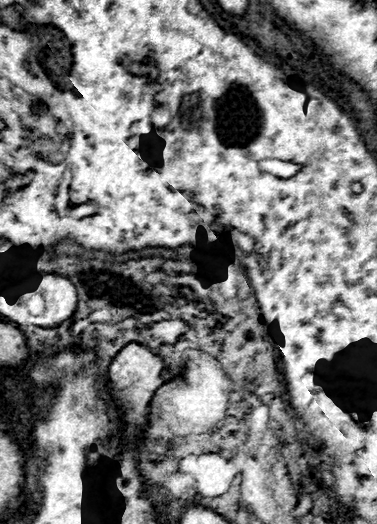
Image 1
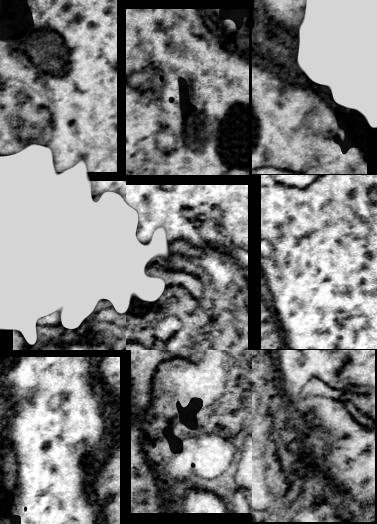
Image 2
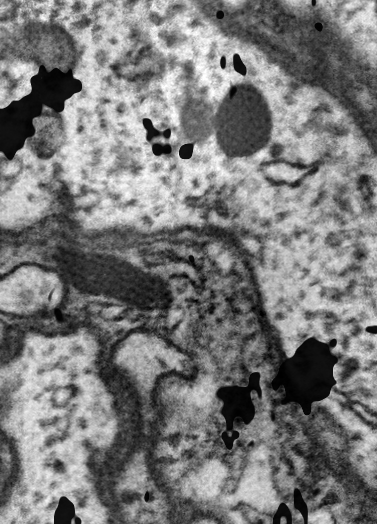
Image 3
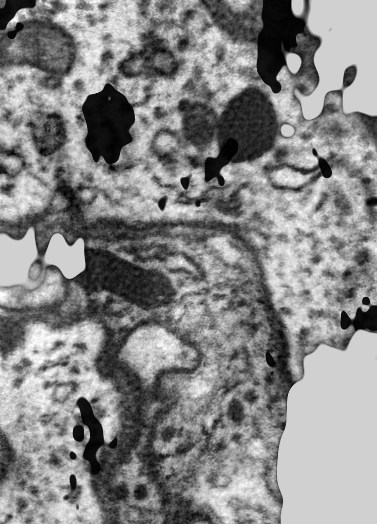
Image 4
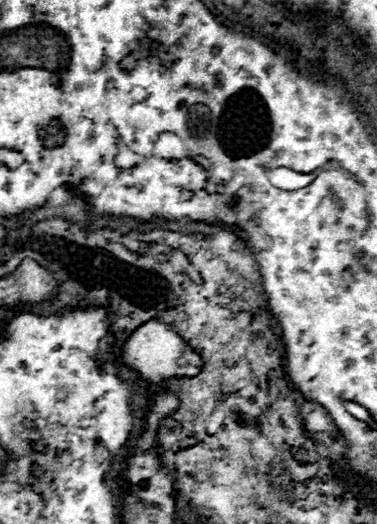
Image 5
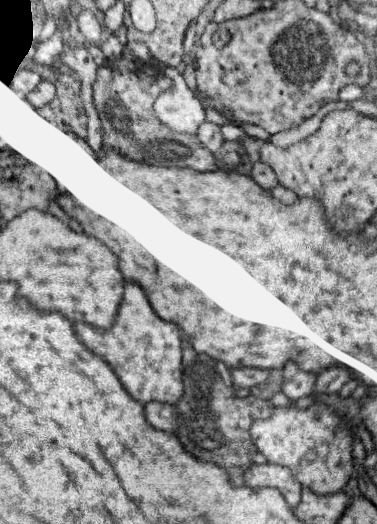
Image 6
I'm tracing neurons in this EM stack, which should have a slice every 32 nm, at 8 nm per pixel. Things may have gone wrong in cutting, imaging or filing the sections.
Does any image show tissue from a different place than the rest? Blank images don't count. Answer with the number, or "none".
6

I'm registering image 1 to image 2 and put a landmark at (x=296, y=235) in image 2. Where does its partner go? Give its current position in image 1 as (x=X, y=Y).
(x=279, y=227)

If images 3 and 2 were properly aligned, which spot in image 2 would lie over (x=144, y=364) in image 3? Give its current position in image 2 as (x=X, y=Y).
(x=148, y=350)

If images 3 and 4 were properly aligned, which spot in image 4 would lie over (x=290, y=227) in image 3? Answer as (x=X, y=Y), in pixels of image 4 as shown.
(x=293, y=230)

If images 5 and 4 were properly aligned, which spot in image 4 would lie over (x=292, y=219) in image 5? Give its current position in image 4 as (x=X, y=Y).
(x=294, y=218)

